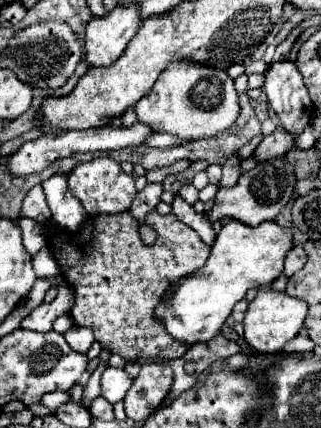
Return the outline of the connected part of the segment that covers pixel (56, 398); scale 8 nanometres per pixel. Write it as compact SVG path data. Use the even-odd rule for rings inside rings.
M47 392L47 394L43 394L41 404L43 404L45 408L49 408L49 410L55 410L55 406L61 406L61 404L67 402L67 400L69 400L67 392Z

